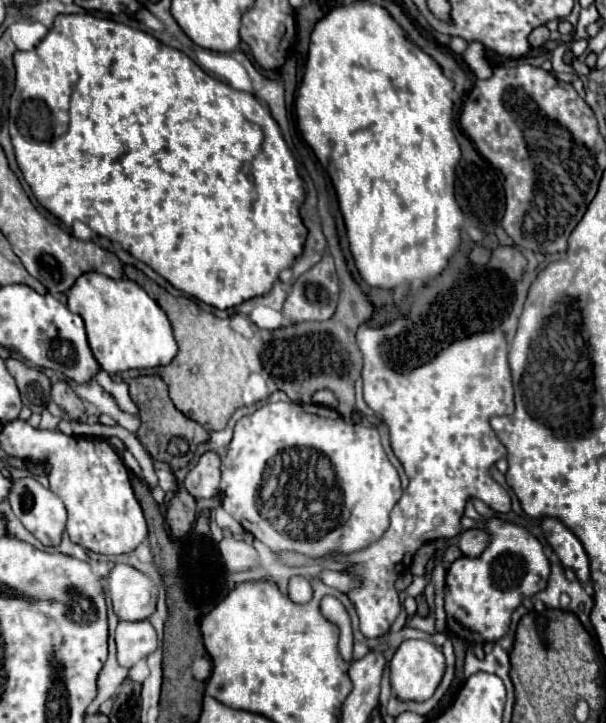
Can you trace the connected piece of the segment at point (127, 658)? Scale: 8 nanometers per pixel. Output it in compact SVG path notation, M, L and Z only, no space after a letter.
M119 621L115 631L117 641L117 661L125 669L131 669L137 661L145 659L157 649L157 635L149 621L127 623Z

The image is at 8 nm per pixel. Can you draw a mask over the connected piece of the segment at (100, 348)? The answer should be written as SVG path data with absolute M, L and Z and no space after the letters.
M83 273L67 291L67 307L85 321L89 347L99 367L109 375L127 369L151 369L169 365L177 355L171 323L165 311L131 279L111 279L99 273Z

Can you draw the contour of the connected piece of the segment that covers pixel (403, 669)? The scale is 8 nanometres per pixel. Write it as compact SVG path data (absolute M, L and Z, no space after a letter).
M407 639L399 645L395 655L391 657L389 669L391 669L391 687L399 699L403 699L403 701L425 701L435 693L435 689L439 687L439 683L443 679L445 655L433 643L419 641L419 639Z

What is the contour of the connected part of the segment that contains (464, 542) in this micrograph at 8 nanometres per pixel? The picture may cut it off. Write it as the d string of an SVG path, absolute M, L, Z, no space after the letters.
M469 529L459 535L459 547L461 547L463 555L467 555L467 557L477 557L479 553L483 553L487 549L489 541L491 541L491 537L485 529Z

